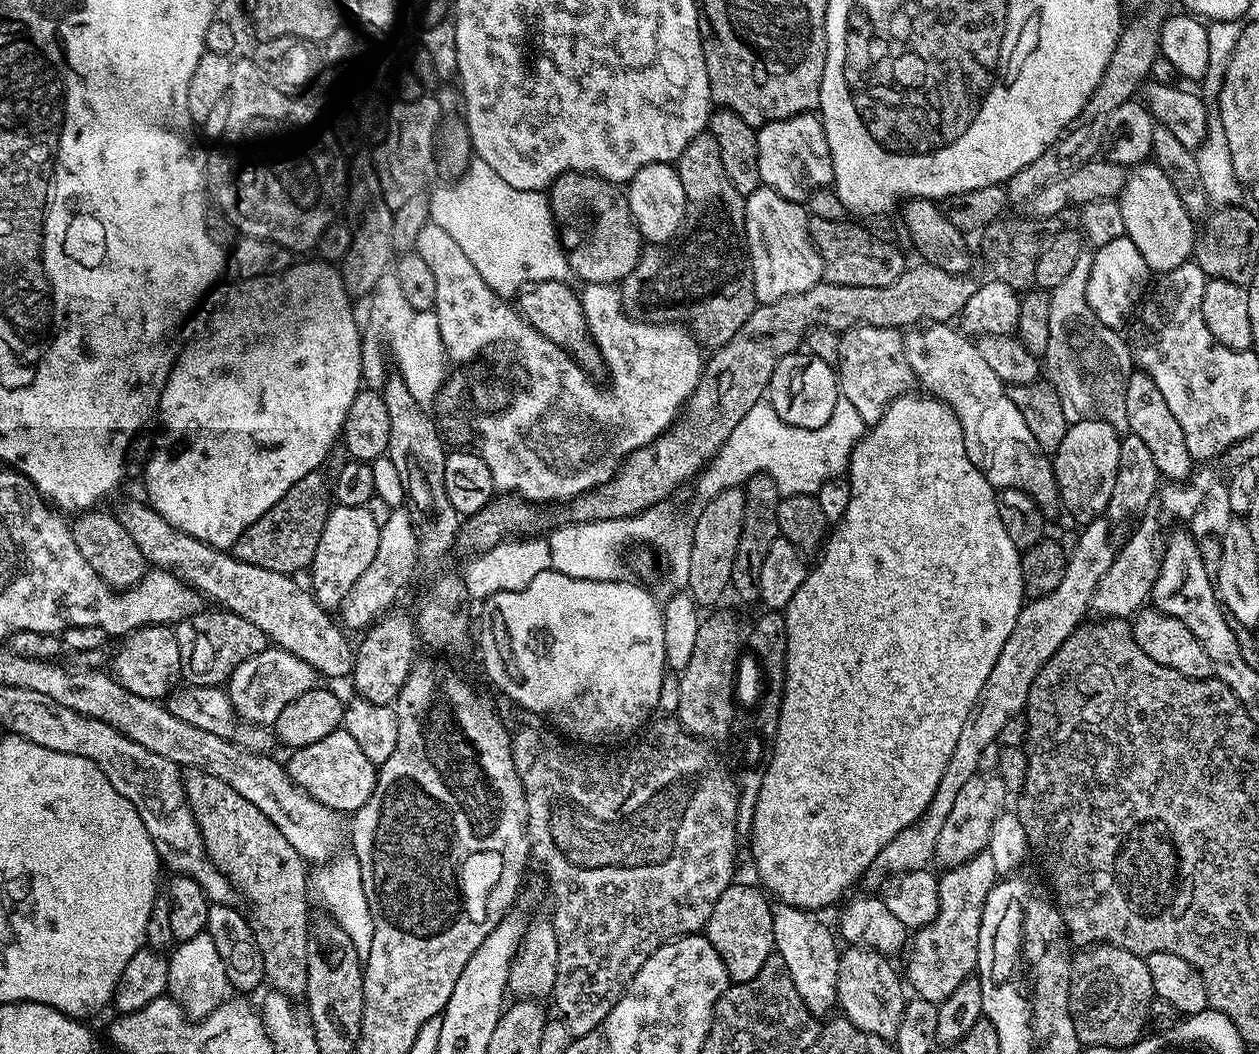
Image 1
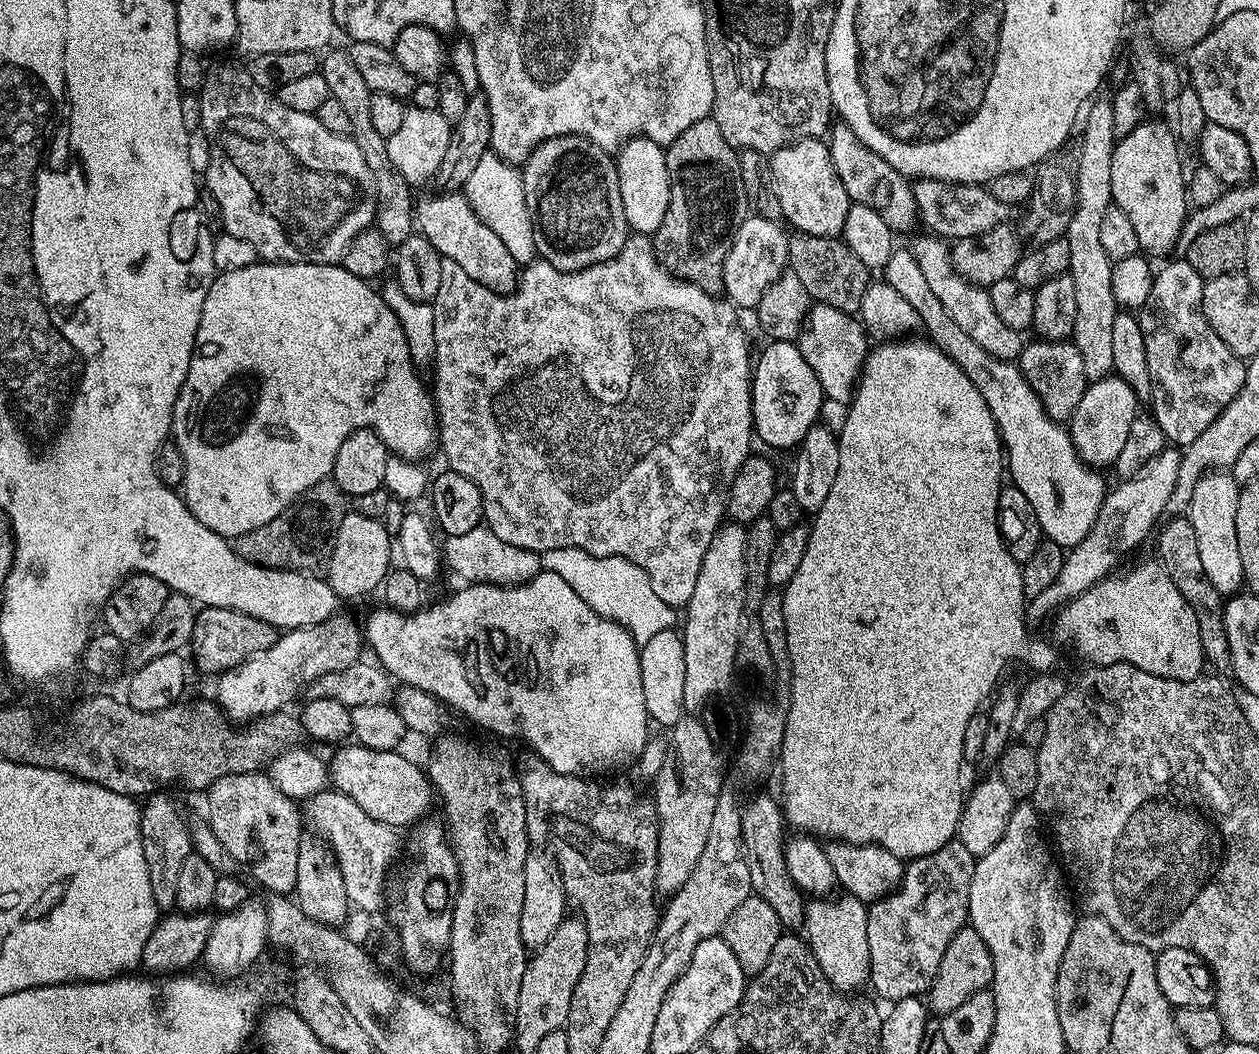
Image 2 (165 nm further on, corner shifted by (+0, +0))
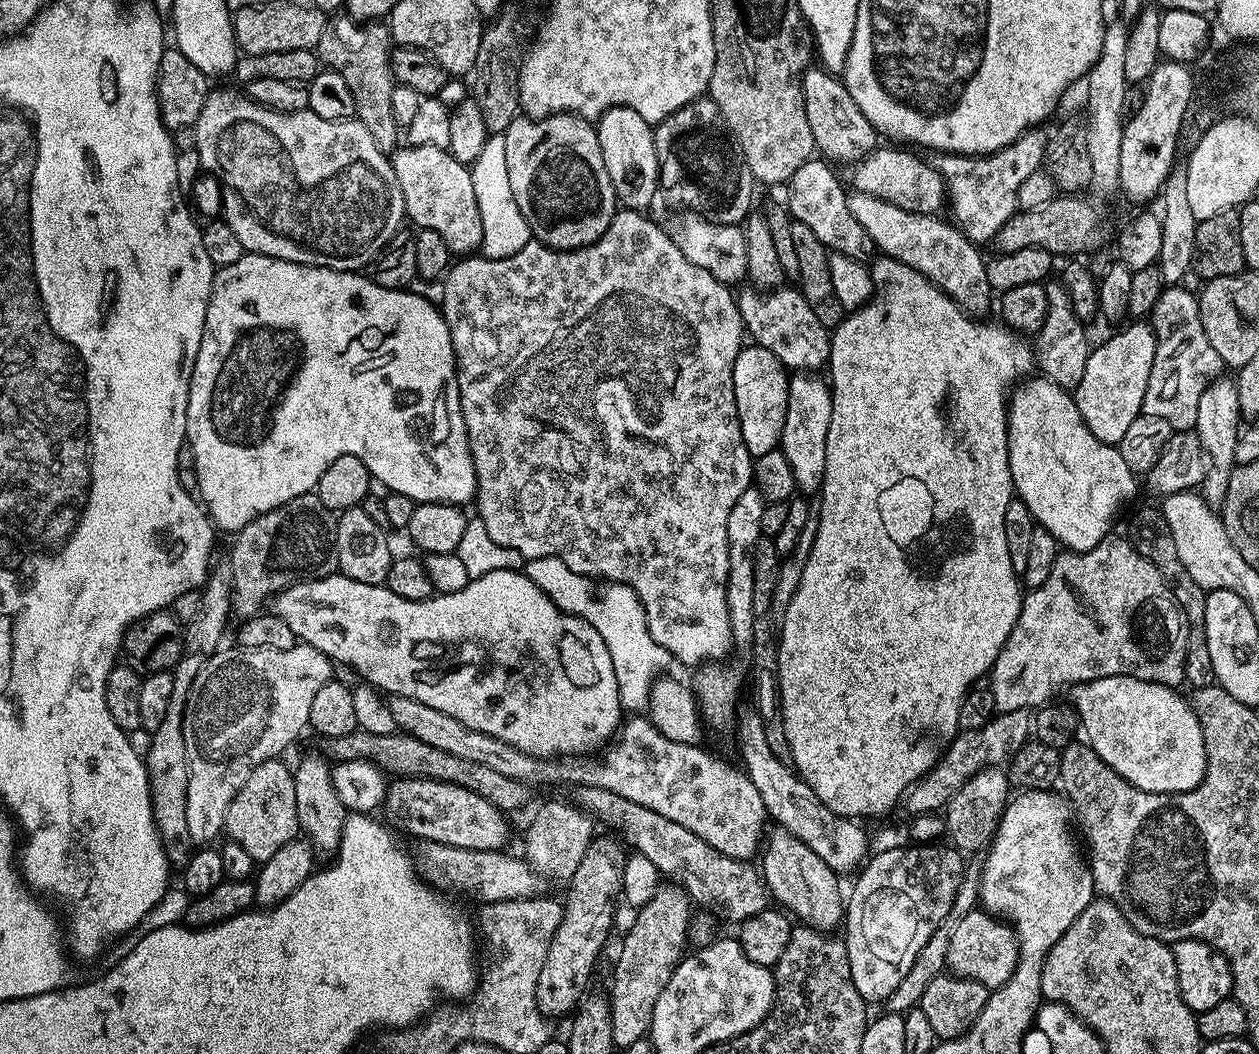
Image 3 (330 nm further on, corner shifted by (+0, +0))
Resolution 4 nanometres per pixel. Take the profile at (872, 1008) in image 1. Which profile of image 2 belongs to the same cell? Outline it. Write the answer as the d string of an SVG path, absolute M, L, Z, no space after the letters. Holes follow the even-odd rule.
M839 895L809 899L804 905L802 932L818 966L822 966L822 974L839 992L852 994L870 980L870 941L866 938L869 905L850 895Z

